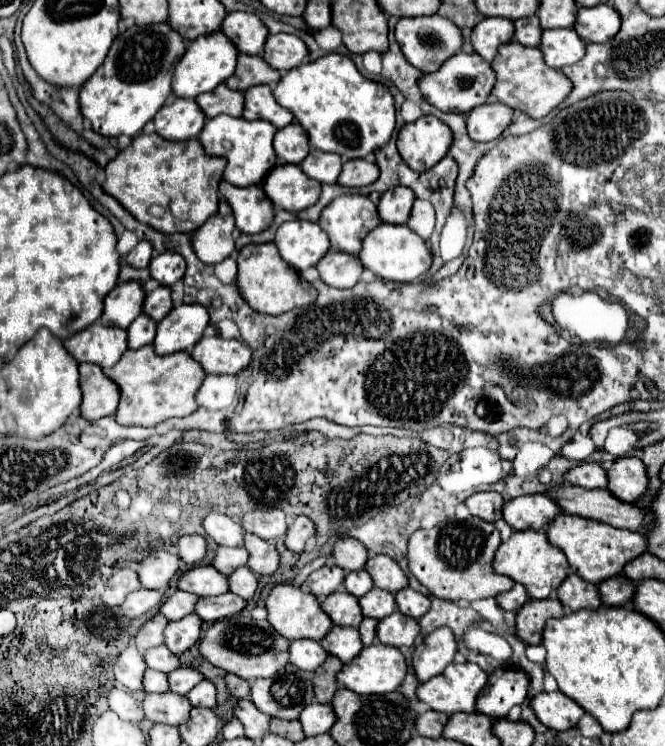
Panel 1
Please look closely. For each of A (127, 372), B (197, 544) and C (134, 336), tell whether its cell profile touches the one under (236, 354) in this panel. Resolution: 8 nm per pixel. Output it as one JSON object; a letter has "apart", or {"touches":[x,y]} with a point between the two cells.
{"A":{"touches":[199,363]},"B":"apart","C":"apart"}

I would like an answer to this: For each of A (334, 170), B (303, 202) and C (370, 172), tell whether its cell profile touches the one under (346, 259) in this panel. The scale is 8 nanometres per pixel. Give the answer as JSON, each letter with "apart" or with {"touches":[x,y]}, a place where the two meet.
{"A":"apart","B":"apart","C":"apart"}

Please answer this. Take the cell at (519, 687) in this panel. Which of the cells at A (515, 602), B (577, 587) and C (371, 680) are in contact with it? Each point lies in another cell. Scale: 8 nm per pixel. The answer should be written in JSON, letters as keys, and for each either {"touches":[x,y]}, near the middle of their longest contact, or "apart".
{"A":"apart","B":"apart","C":"apart"}

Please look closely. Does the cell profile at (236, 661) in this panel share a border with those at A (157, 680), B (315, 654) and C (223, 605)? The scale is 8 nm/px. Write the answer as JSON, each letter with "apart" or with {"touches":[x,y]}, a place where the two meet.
{"A":"apart","B":{"touches":[287,652]},"C":{"touches":[229,616]}}

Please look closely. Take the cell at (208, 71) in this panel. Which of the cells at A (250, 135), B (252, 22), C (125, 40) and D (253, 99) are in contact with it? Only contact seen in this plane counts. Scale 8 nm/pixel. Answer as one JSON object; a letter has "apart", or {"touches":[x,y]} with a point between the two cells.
{"A":"apart","B":{"touches":[230,40]},"C":{"touches":[175,68]},"D":"apart"}

